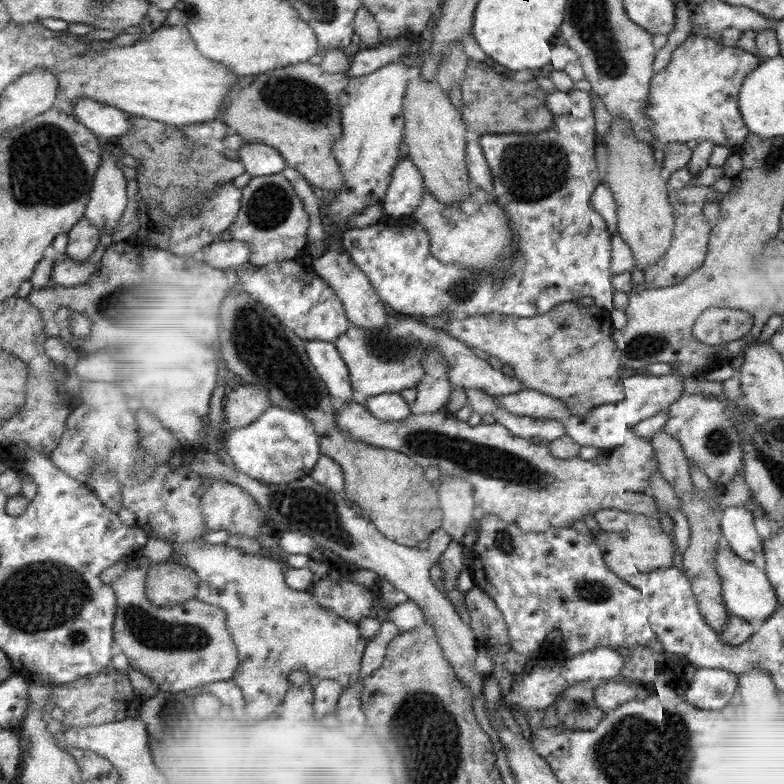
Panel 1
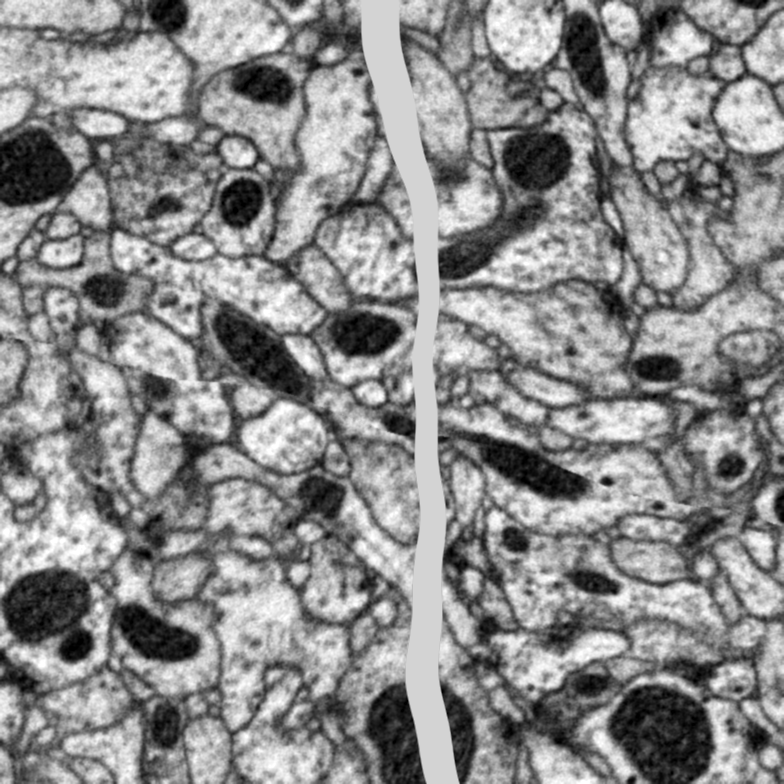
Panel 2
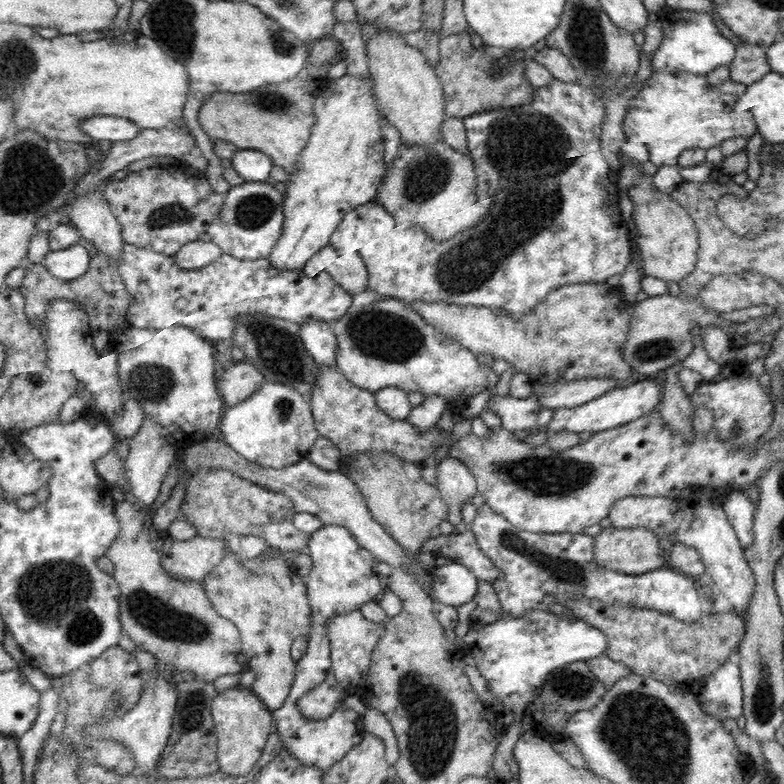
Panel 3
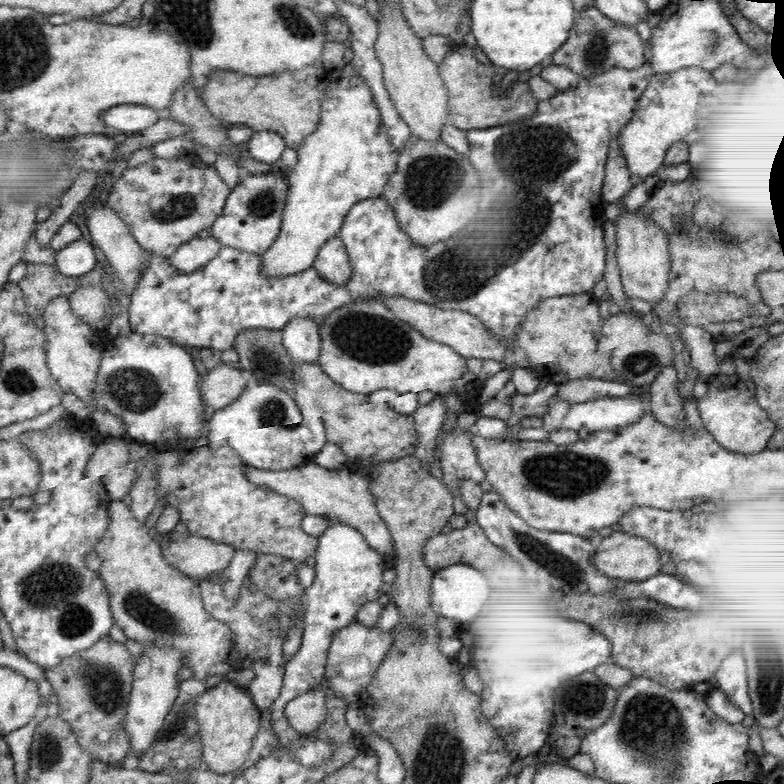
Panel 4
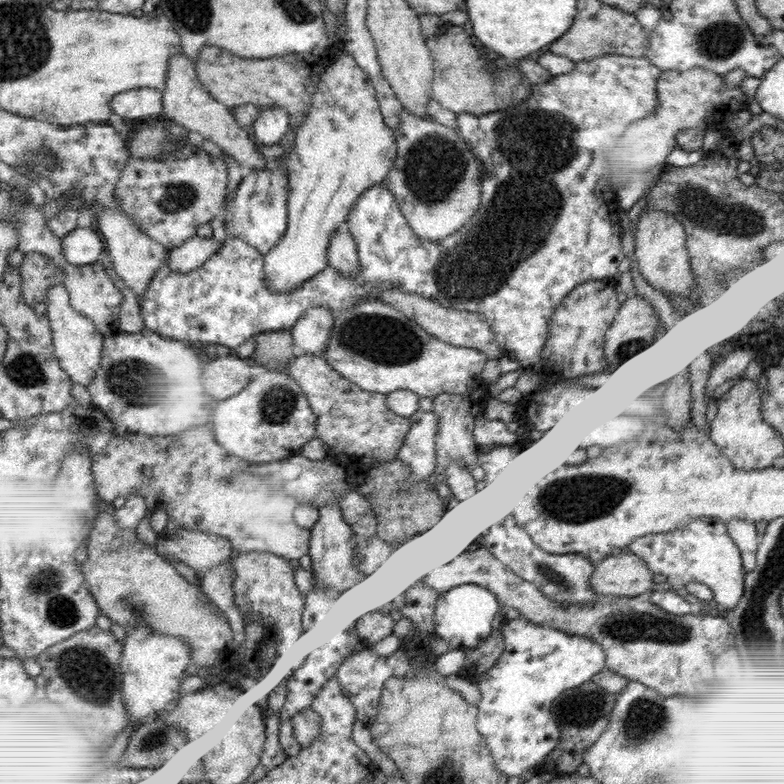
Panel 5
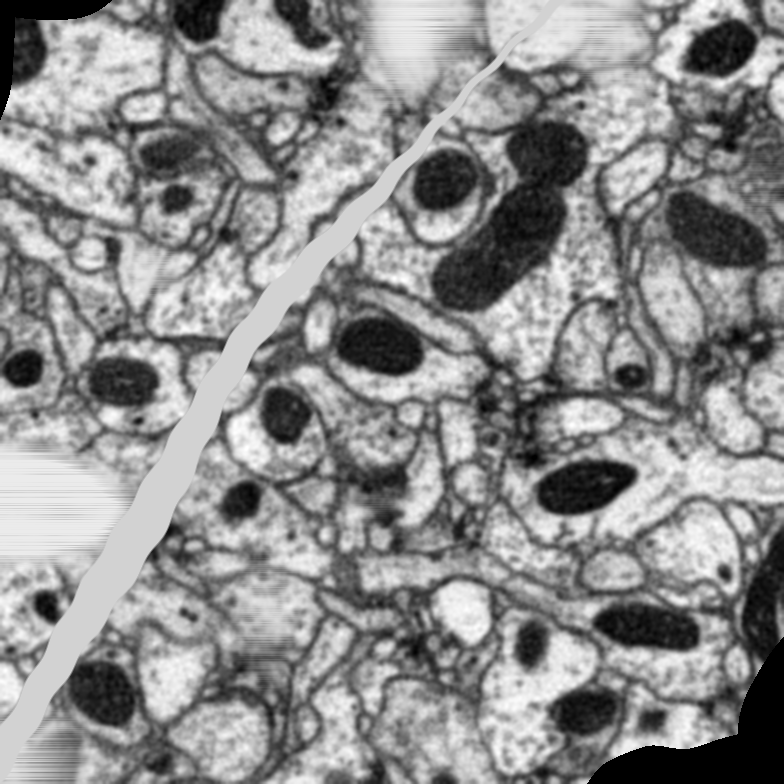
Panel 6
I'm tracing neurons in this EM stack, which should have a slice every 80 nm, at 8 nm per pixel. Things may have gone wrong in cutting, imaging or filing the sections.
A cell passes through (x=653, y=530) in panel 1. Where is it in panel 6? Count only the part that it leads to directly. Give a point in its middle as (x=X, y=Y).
(x=607, y=570)

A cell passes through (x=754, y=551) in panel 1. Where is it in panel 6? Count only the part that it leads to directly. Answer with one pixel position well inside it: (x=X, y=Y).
(x=744, y=523)

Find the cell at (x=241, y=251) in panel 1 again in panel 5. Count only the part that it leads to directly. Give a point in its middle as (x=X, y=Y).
(x=195, y=254)

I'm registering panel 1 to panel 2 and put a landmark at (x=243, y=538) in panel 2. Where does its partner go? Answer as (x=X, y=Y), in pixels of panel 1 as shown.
(x=232, y=544)

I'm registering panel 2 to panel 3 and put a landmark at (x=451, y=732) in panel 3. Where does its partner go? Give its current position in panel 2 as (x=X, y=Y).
(x=466, y=752)

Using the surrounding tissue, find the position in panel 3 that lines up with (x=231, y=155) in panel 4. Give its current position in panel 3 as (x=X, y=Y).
(x=222, y=169)

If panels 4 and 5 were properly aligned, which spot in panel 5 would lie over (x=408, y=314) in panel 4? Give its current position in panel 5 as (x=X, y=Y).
(x=427, y=317)

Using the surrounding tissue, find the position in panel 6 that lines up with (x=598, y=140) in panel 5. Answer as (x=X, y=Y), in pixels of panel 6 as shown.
(x=606, y=153)

